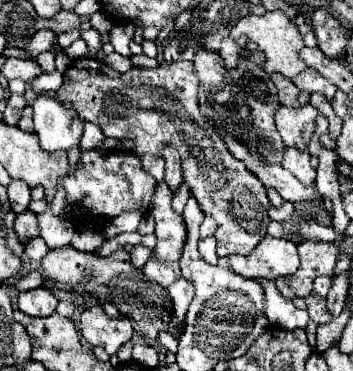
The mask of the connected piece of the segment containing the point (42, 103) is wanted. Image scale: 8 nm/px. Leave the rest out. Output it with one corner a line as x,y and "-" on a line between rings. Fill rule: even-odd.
39,95
33,103
35,133
43,149
73,149
81,143
83,121
73,119
57,99

